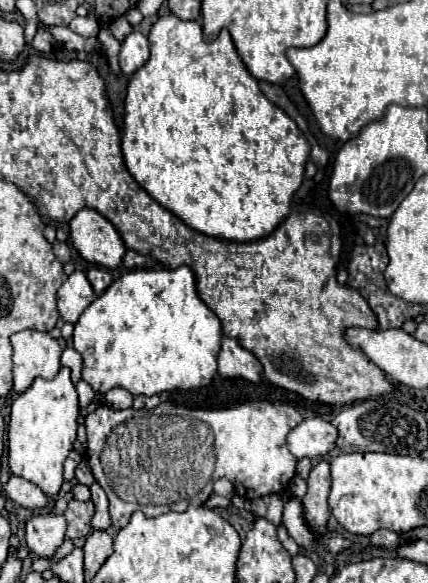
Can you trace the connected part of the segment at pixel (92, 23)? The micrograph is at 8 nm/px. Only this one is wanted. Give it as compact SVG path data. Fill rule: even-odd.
M75 16L69 24L69 28L81 36L97 36L99 32L99 22L95 16Z

